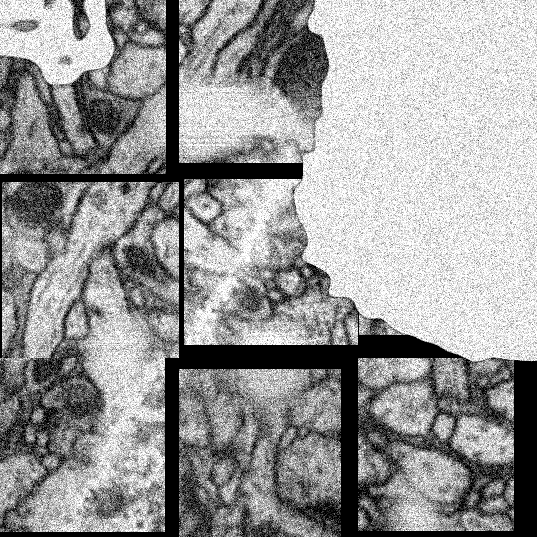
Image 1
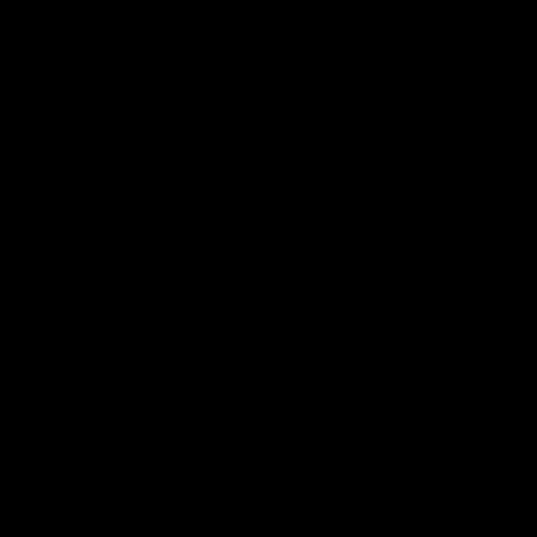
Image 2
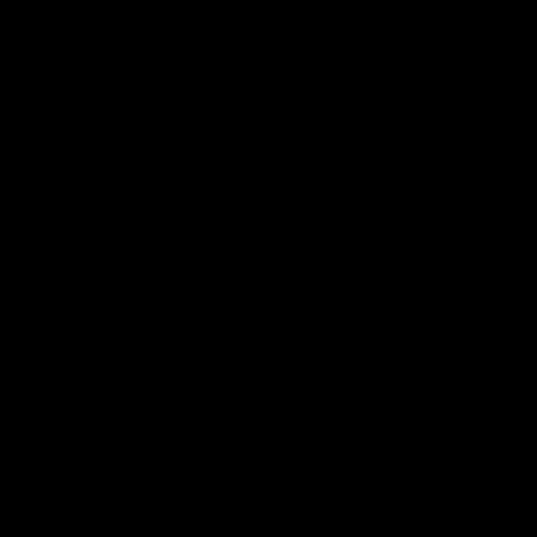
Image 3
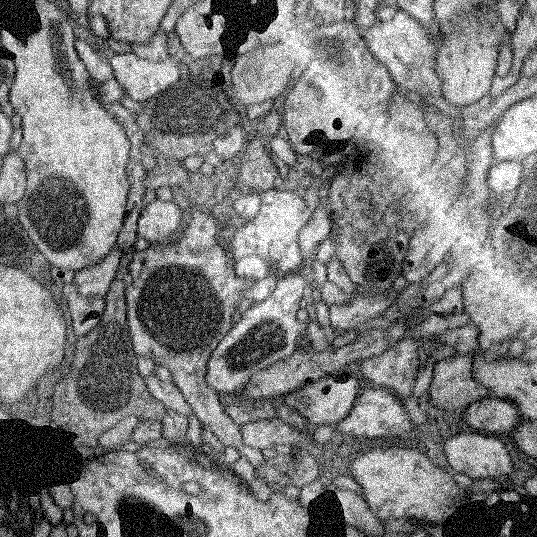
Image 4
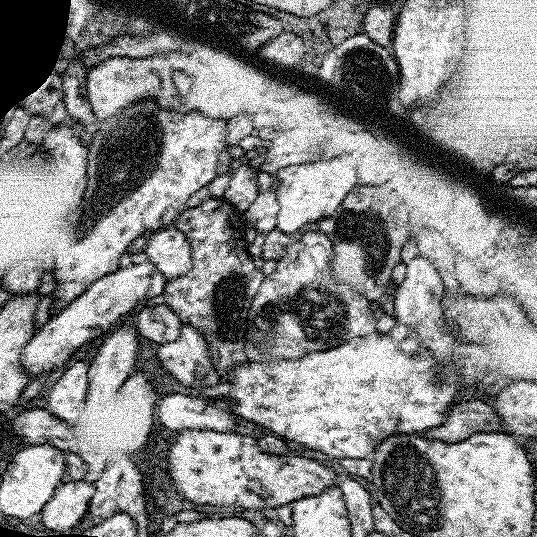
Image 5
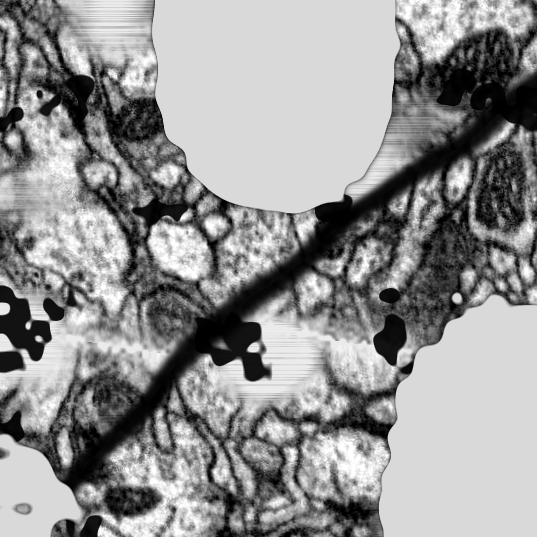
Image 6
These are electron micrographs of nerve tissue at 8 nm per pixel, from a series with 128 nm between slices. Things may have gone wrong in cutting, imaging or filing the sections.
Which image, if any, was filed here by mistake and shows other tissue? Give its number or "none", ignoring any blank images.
none

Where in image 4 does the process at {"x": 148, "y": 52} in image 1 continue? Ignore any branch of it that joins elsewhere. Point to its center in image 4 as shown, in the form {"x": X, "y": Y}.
{"x": 142, "y": 80}

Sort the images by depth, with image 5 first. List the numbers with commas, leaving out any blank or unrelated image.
5, 1, 6, 4

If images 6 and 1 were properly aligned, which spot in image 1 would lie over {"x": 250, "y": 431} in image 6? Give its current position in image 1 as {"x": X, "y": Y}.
{"x": 244, "y": 447}

